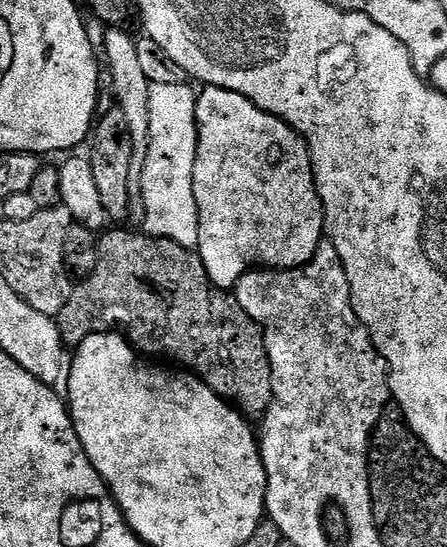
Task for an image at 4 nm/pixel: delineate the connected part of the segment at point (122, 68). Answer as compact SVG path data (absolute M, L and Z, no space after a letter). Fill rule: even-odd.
M109 28L105 35L105 47L102 50L104 61L108 63L110 79L116 97L116 107L123 111L124 119L128 122L128 131L132 131L132 167L128 178L128 191L130 192L131 222L145 222L146 208L142 198L142 180L144 179L144 159L148 159L148 122L149 122L149 92L150 80L141 69L136 54L137 42L130 37L127 30Z

